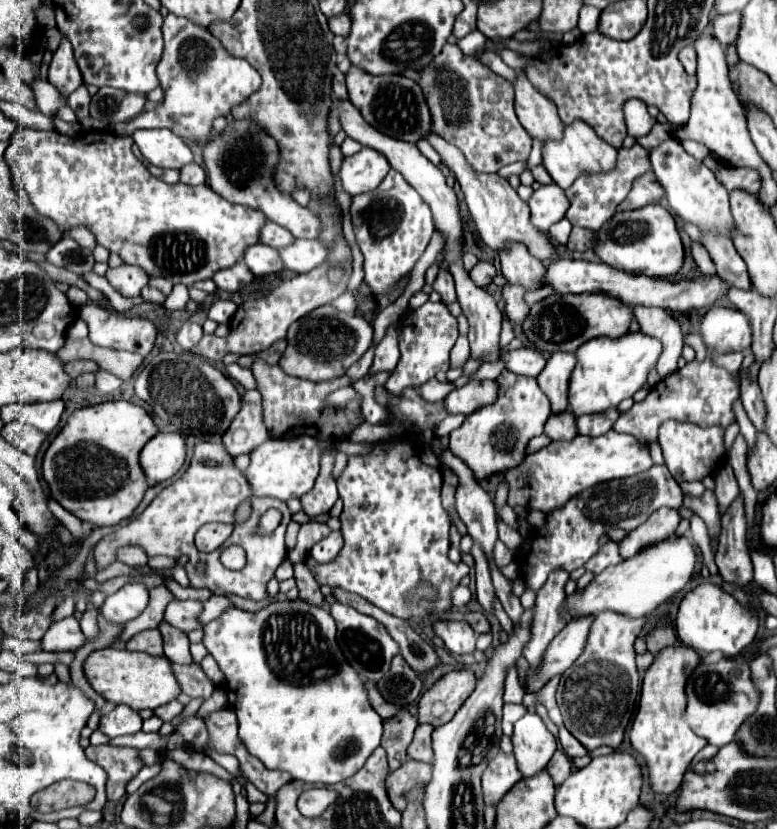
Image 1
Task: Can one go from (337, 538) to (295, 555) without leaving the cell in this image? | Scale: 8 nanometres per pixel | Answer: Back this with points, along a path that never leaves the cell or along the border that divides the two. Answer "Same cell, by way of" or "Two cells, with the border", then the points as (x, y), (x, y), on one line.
Two cells, with the border (310, 558), (310, 552), (313, 548), (313, 545), (321, 541), (321, 539), (327, 537), (327, 535), (330, 535), (332, 530)

